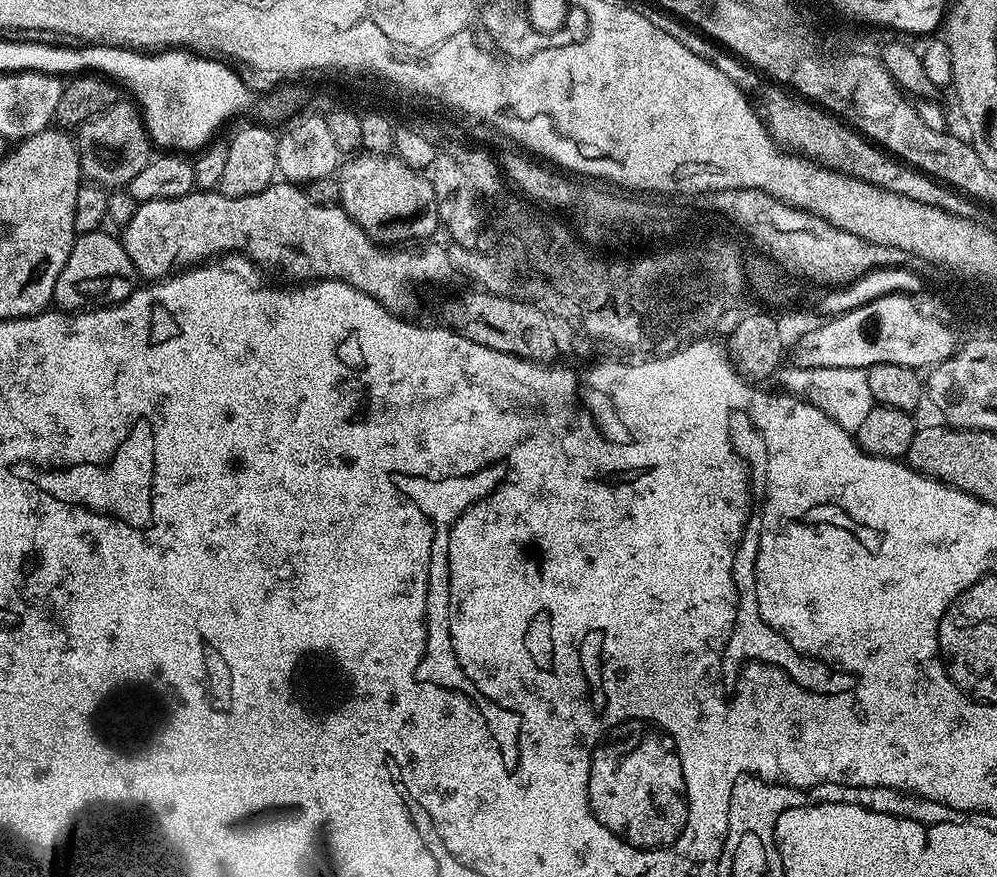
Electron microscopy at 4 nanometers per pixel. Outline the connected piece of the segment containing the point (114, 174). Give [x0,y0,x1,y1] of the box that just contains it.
[78,98,154,190]

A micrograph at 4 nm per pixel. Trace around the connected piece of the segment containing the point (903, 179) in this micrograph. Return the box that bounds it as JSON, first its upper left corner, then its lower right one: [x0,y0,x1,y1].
[647,10,977,219]

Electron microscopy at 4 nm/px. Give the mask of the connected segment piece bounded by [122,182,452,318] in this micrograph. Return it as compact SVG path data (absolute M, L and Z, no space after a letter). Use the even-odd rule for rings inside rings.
M273 182L266 190L246 198L230 198L218 190L194 190L182 198L145 200L137 203L136 212L122 228L122 234L122 243L126 254L130 254L130 262L134 262L137 273L148 282L162 280L173 270L191 268L225 254L248 256L252 252L252 240L256 240L256 256L276 258L287 255L295 258L301 267L314 273L315 279L346 282L362 290L362 294L370 294L370 298L386 306L388 312L405 318L415 317L416 287L419 284L440 284L452 276L452 260L442 245L428 242L423 246L396 246L391 252L388 249L391 247L371 240L362 226L344 213L343 208L335 204L310 202L303 187L287 182Z

